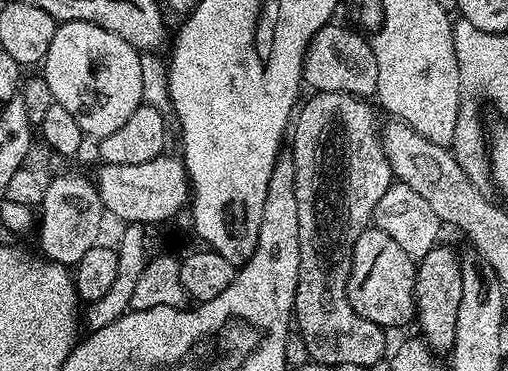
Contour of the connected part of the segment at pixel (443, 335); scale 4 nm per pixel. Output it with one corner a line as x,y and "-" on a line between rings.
438,243
431,251
427,251
427,255
423,255
416,262
417,311
415,325
421,328
420,336
438,355
448,354
455,343
455,323
459,319
459,302
463,300
461,262
462,258
457,257
456,251
448,249
445,243

